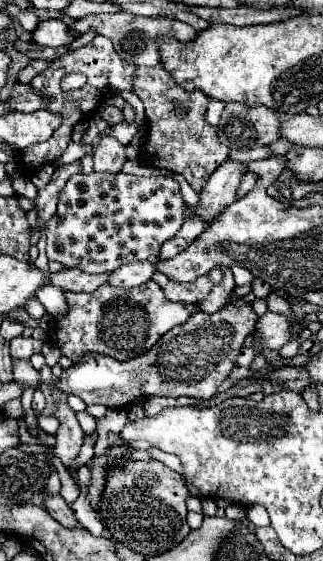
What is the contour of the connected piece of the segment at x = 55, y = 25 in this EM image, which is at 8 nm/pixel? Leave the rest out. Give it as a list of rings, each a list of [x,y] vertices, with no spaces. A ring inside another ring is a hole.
[[[48,19],[36,27],[36,31],[32,33],[32,41],[36,41],[38,45],[60,47],[60,45],[70,45],[74,41],[74,35],[62,19]]]

